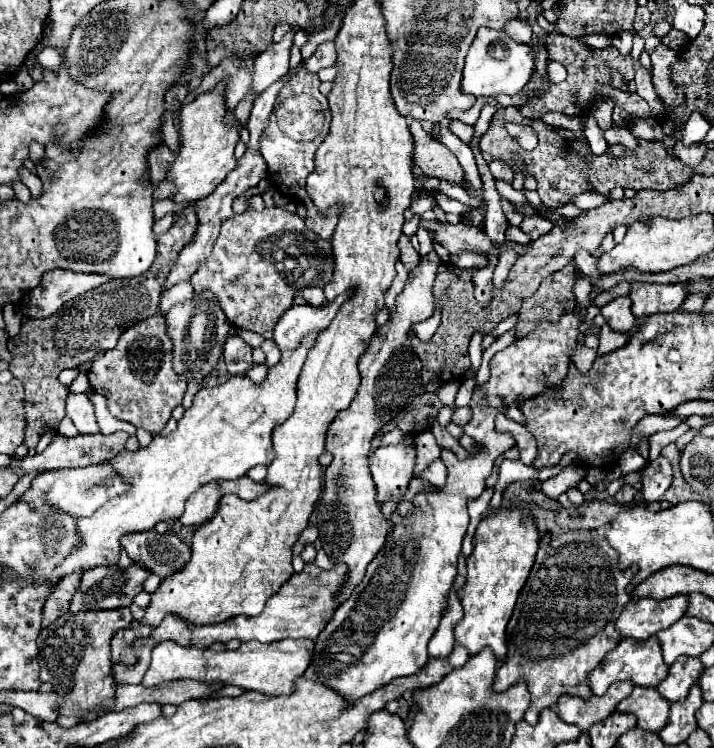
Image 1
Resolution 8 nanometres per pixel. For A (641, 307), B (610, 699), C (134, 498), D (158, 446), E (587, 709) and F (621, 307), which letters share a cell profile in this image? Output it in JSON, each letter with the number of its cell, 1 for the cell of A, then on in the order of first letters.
{"A":1,"B":2,"C":3,"D":3,"E":2,"F":4}

